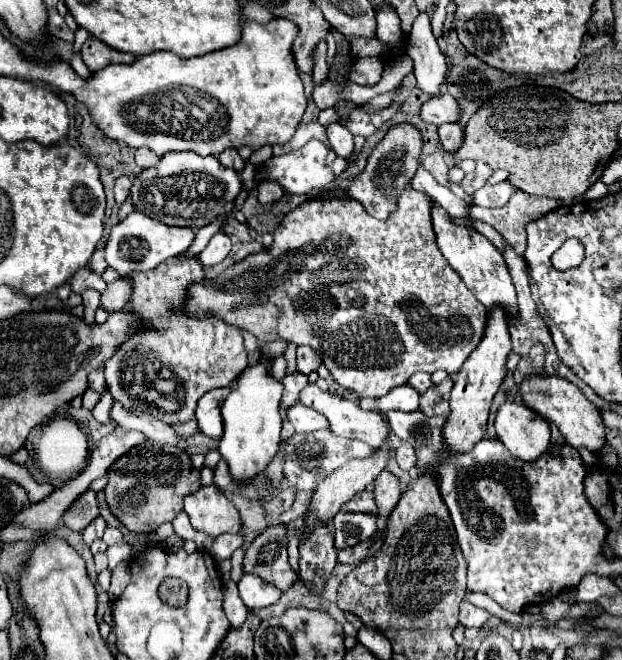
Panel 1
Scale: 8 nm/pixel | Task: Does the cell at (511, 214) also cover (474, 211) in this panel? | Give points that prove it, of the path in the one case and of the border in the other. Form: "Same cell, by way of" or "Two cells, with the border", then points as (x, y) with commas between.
Same cell, by way of (508, 224)

